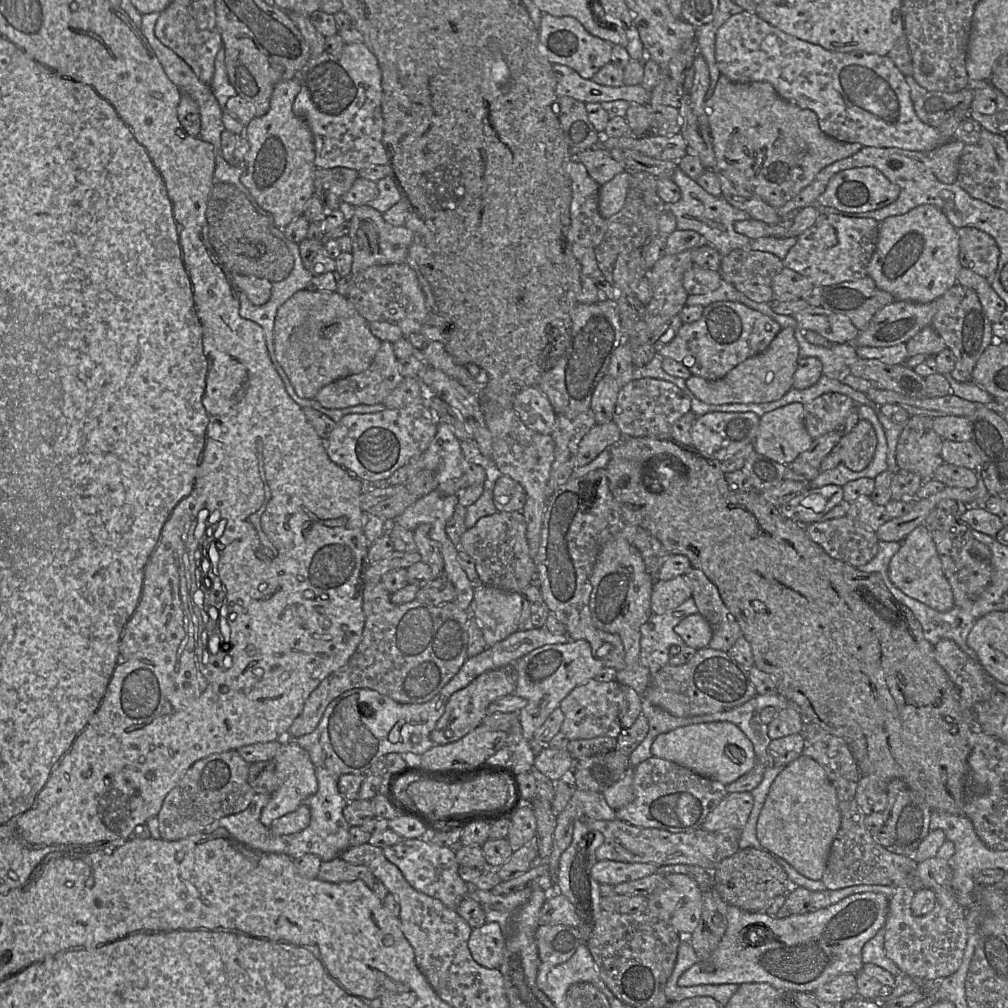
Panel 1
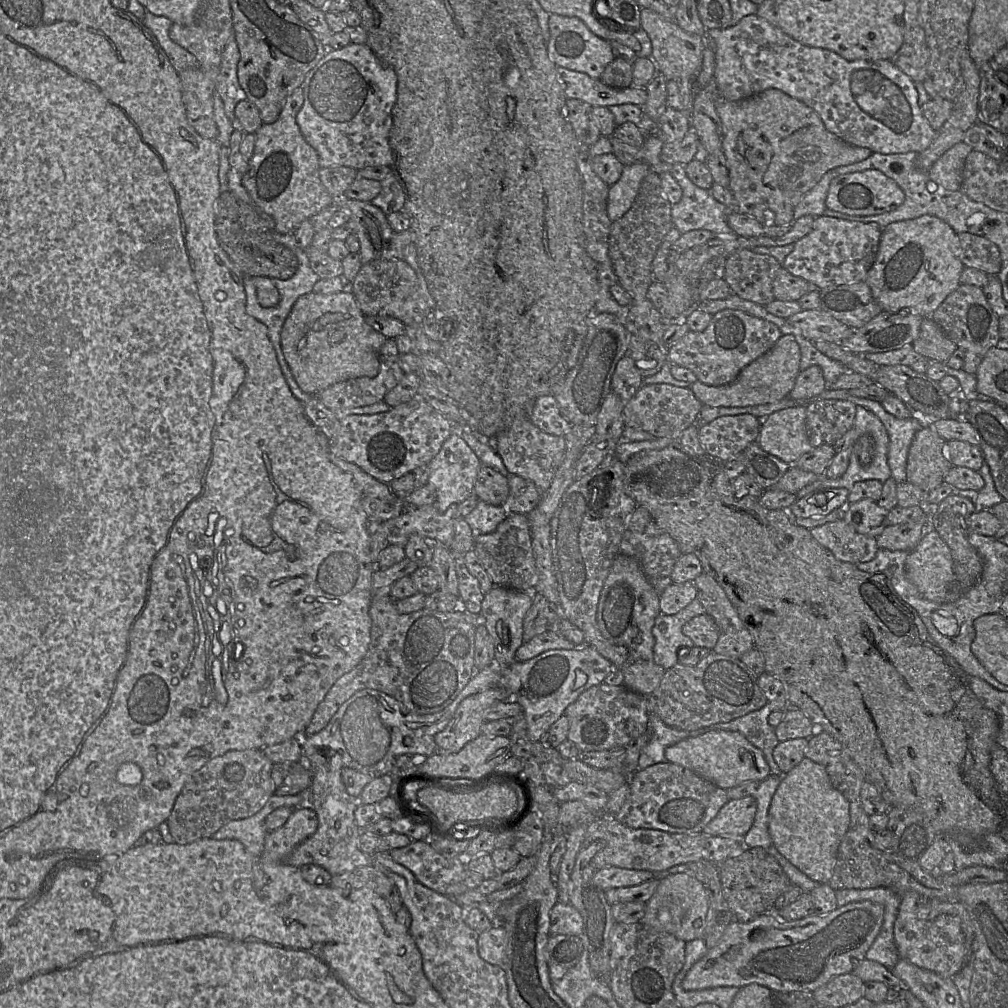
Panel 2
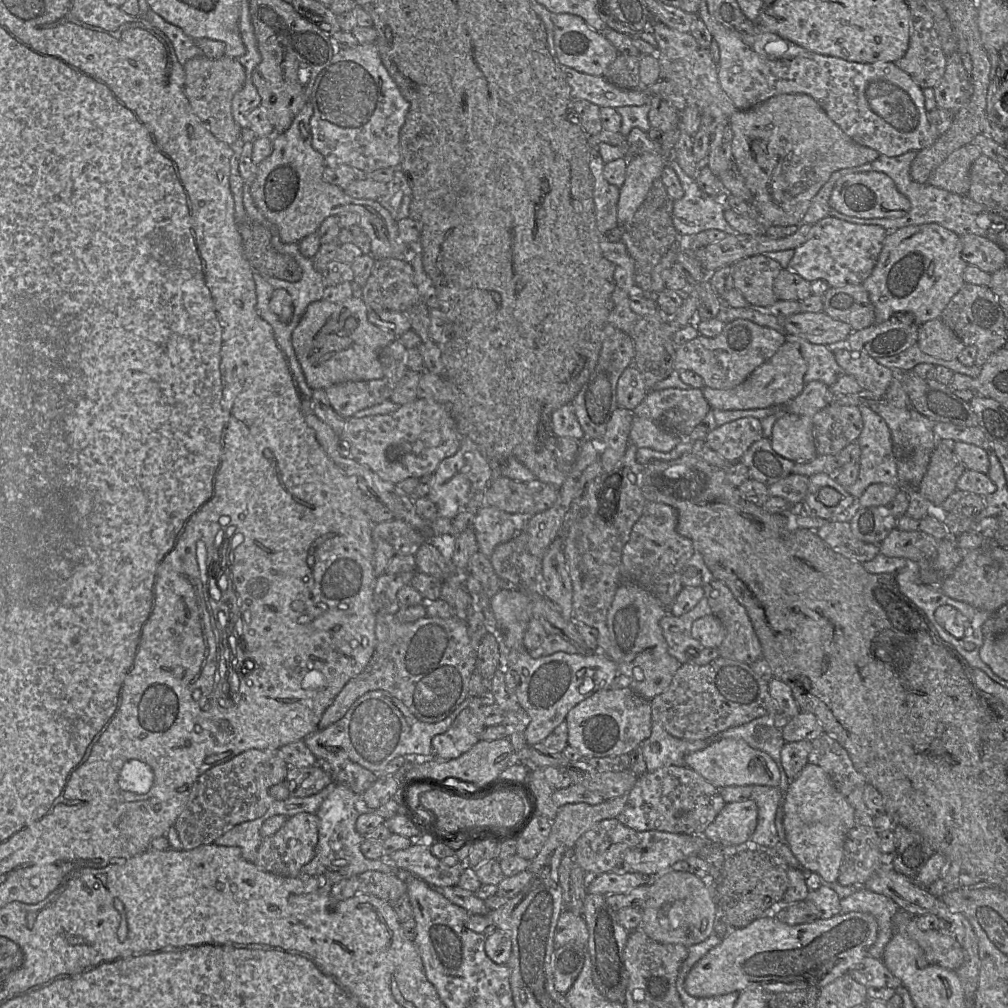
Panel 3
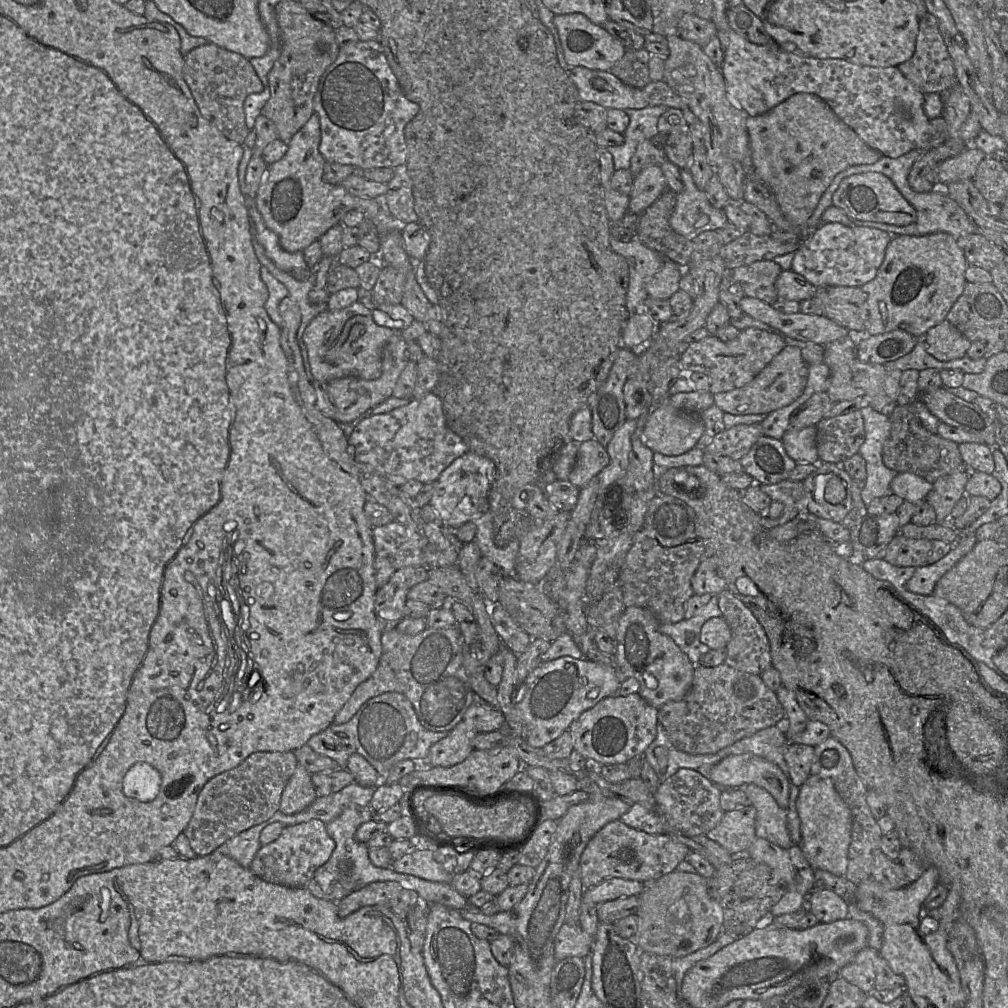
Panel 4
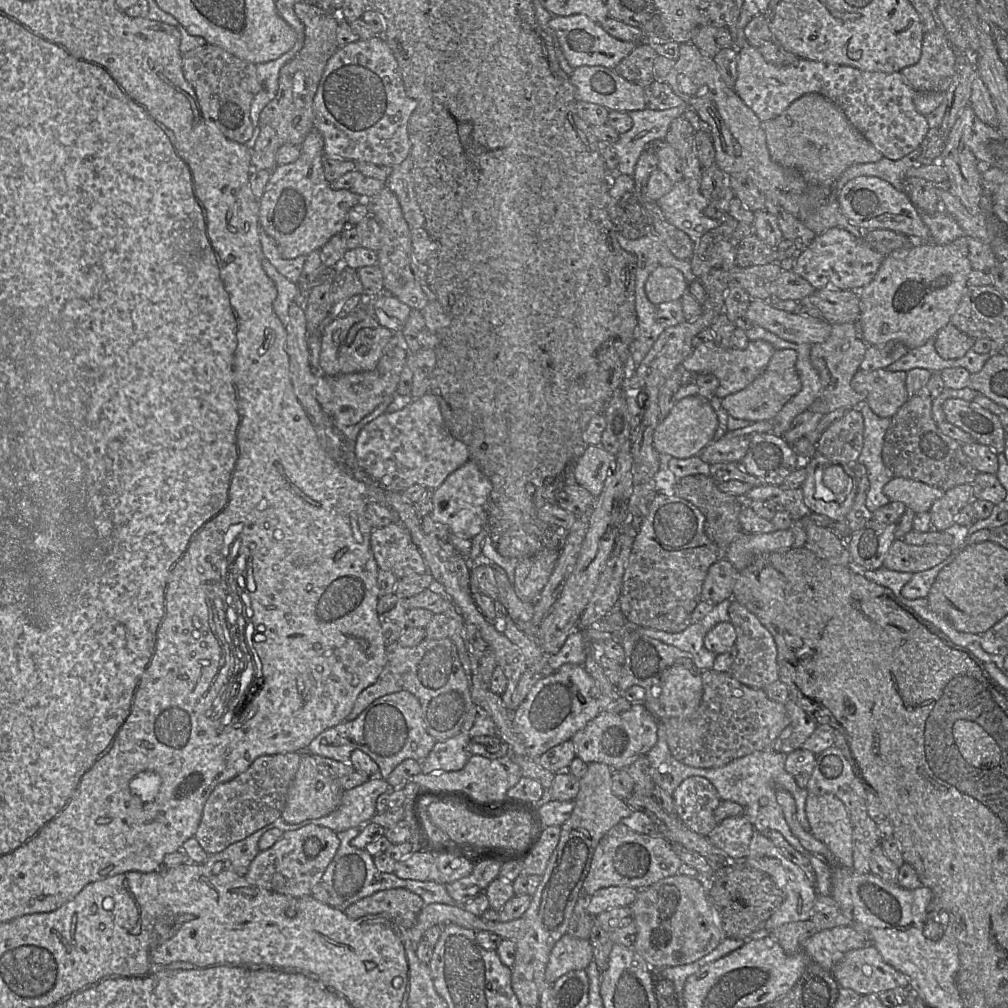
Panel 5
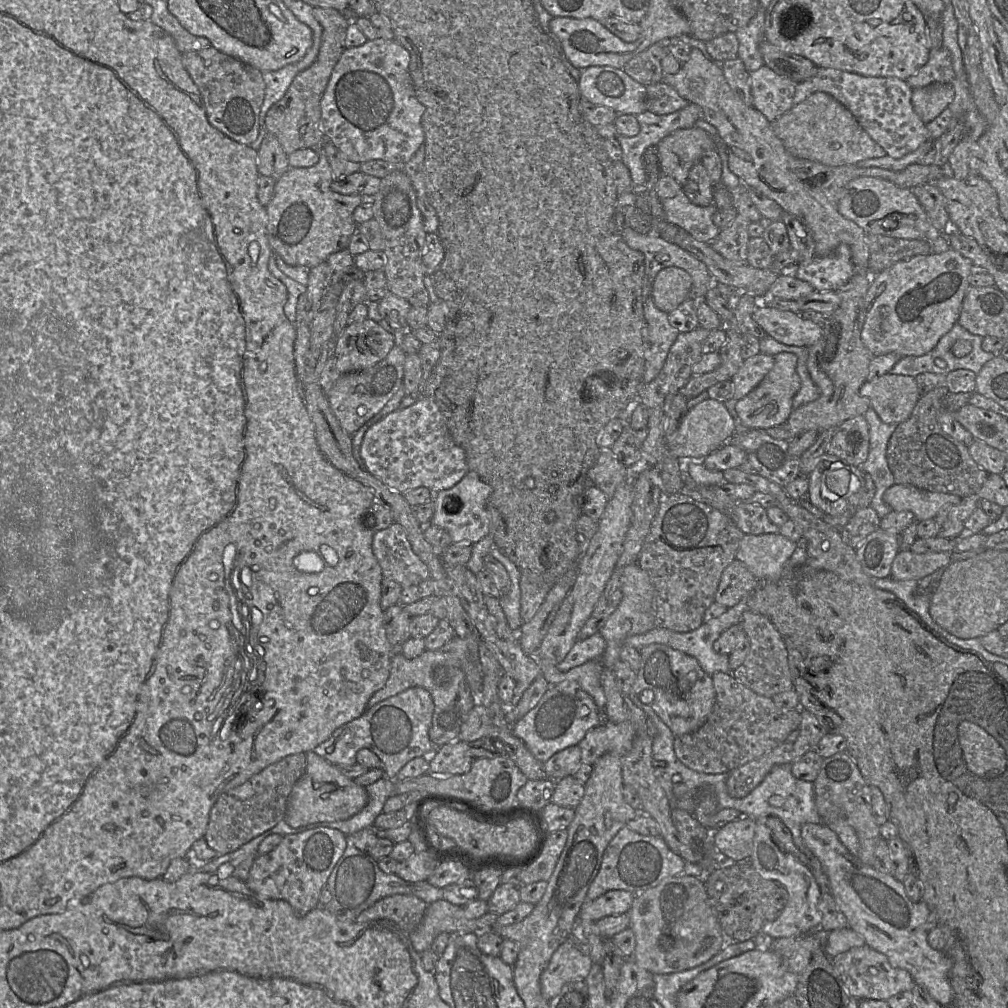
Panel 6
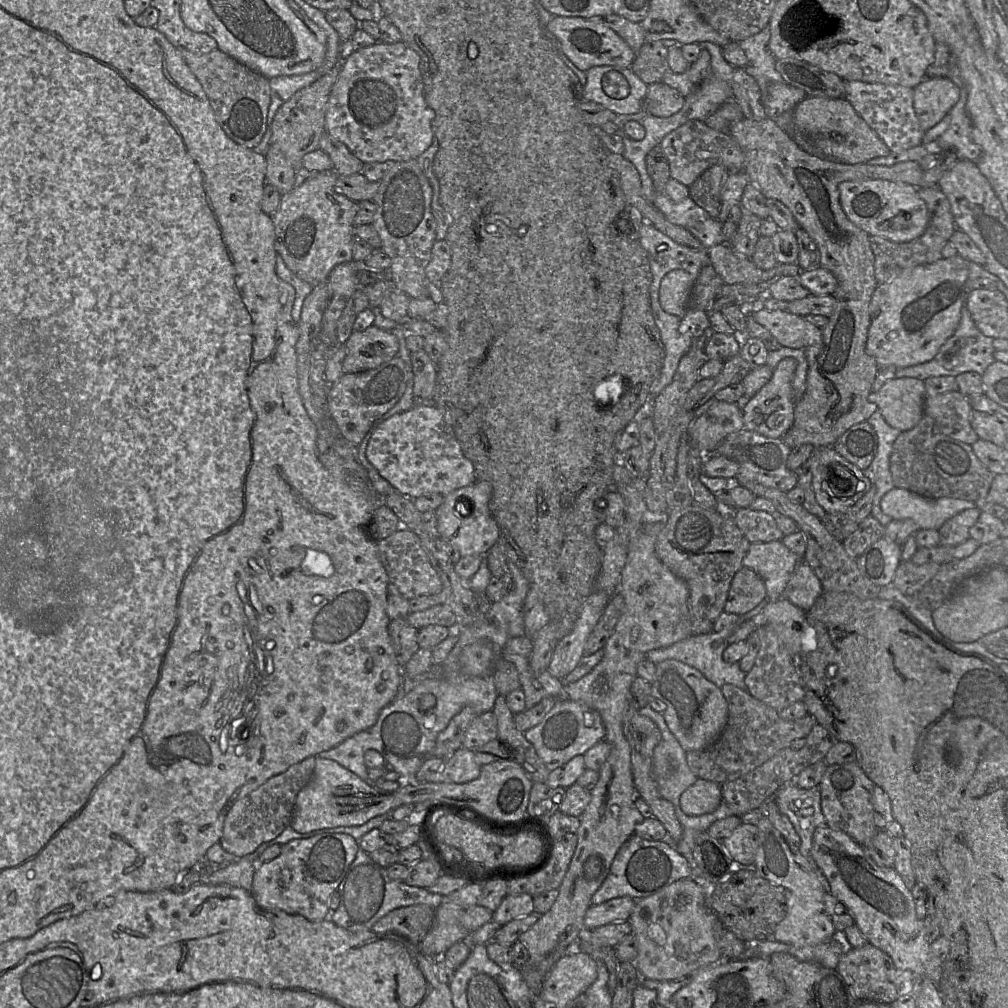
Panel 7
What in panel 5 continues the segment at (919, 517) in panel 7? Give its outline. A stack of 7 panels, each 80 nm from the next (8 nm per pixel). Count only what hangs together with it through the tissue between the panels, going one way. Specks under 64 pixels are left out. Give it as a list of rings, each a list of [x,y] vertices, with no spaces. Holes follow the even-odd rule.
[[[896,476],[883,489],[890,501],[903,503],[915,514],[929,512],[933,503],[940,499],[944,492],[923,482]]]

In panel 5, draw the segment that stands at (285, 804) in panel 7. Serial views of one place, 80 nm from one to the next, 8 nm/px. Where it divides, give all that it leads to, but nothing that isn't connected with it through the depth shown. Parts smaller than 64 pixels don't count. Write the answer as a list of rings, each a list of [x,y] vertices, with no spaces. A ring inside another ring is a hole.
[[[298,752],[260,756],[245,772],[217,785],[204,805],[194,835],[202,849],[208,855],[219,853],[280,818],[300,759]]]

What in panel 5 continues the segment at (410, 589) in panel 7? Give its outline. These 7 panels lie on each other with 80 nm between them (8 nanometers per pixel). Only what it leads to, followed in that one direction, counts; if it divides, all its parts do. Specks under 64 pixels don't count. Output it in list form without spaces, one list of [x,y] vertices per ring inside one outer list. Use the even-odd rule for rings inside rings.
[[[398,520],[373,528],[370,544],[379,569],[393,573],[397,579],[429,572],[410,533]]]

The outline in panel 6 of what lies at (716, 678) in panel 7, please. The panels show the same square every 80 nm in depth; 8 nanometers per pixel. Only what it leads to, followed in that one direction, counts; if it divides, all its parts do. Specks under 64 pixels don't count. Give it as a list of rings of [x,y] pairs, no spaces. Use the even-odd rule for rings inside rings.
[[[743,600],[737,605],[727,608],[719,617],[703,622],[699,628],[693,631],[678,633],[665,628],[655,628],[644,634],[628,637],[624,642],[624,646],[631,646],[640,651],[641,648],[652,643],[663,644],[694,657],[701,668],[710,676],[717,672],[732,673],[728,663],[728,656],[716,653],[713,649],[713,643],[729,627],[740,624],[741,616],[746,610],[749,610],[749,608],[746,600]]]

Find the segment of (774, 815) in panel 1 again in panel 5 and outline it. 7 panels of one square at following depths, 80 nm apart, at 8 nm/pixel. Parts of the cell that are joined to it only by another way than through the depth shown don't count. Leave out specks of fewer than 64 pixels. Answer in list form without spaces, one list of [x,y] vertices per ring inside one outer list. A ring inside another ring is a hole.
[[[814,795],[806,799],[809,831],[830,850],[834,863],[851,869],[853,865],[853,829],[844,803],[837,797]]]

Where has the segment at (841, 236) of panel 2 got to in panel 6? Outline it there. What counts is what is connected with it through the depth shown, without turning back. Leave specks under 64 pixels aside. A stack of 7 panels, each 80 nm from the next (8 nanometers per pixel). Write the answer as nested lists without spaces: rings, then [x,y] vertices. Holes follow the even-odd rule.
[[[842,243],[829,255],[799,262],[792,272],[816,291],[839,291],[855,273],[851,249]]]

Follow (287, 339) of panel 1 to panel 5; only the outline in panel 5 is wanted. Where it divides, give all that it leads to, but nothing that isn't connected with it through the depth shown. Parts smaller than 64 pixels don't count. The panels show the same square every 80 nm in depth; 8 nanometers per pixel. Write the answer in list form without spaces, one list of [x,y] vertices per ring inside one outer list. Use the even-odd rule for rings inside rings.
[[[369,304],[349,314],[331,318],[323,327],[319,355],[320,373],[335,378],[341,374],[373,370],[394,333],[380,325],[369,311]]]

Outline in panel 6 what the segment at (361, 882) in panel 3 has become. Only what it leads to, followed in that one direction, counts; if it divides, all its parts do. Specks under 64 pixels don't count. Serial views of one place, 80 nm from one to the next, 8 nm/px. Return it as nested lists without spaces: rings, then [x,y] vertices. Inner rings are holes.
[[[390,895],[362,911],[356,922],[388,920],[410,934],[422,921],[427,906],[422,899],[413,895]]]

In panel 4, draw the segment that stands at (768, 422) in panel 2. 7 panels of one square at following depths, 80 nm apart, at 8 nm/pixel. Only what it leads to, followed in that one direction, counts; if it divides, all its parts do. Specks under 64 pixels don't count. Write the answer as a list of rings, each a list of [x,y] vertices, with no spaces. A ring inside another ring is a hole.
[[[816,425],[802,429],[790,427],[781,440],[789,457],[797,463],[818,463],[820,459],[816,447],[816,434]]]

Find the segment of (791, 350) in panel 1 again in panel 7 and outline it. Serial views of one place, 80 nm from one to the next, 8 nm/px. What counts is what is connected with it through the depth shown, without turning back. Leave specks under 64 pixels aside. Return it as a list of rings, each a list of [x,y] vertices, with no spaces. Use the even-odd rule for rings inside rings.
[[[792,357],[782,359],[773,371],[771,379],[742,408],[744,428],[768,438],[781,439],[794,423],[794,395],[792,380],[797,362]]]

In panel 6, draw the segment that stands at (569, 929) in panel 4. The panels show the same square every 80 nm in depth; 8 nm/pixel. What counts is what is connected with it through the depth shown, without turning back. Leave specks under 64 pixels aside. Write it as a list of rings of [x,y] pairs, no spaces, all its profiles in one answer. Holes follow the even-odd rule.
[[[567,939],[554,952],[540,977],[543,997],[550,1001],[566,983],[585,980],[592,964],[591,958]]]

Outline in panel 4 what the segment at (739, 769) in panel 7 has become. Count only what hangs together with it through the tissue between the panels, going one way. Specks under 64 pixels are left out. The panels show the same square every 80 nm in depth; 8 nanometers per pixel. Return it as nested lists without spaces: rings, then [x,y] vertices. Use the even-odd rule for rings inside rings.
[[[726,663],[715,667],[696,665],[690,690],[679,701],[657,709],[658,722],[673,746],[693,755],[715,754],[756,732],[775,726],[785,711],[759,675],[738,671]]]

